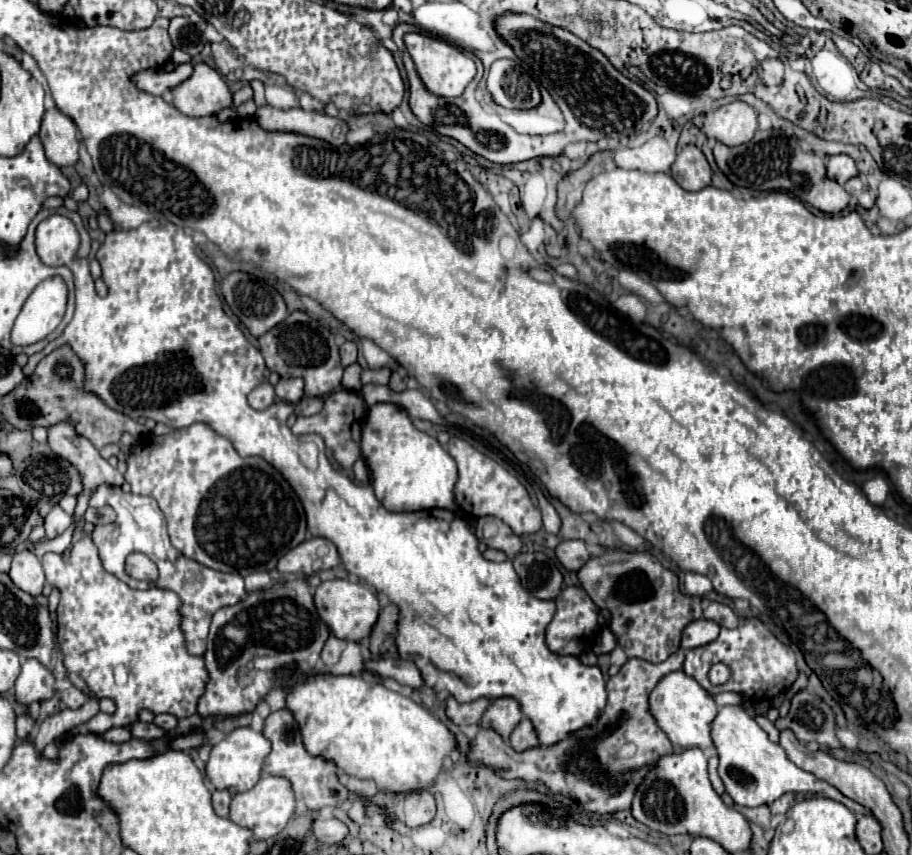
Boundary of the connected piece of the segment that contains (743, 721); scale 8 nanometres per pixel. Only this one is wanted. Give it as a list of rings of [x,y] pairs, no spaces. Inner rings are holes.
[[[724,705],[718,709],[712,721],[712,743],[718,753],[718,775],[726,787],[726,793],[736,805],[760,807],[770,805],[784,793],[826,793],[830,799],[844,803],[856,813],[866,813],[862,805],[846,799],[832,785],[816,779],[812,773],[796,767],[778,743],[772,743],[768,735],[760,729],[754,717],[740,705]]]

